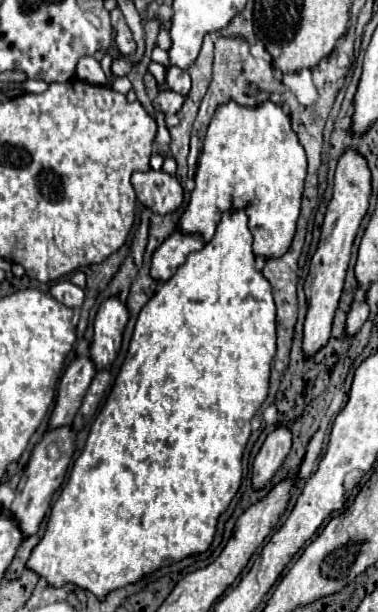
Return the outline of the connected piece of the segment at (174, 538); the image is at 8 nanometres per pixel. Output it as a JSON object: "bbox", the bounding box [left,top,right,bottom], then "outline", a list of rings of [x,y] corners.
{"bbox":[28,209,276,595],"outline":[[[230,209],[222,215],[222,221],[212,237],[200,251],[194,251],[186,257],[186,261],[176,269],[176,273],[162,283],[162,287],[154,293],[154,297],[142,307],[134,335],[130,341],[128,355],[120,367],[120,373],[114,381],[114,387],[92,423],[88,441],[82,449],[82,455],[76,459],[68,483],[62,489],[58,501],[52,505],[50,519],[46,525],[46,533],[42,541],[34,547],[28,569],[36,571],[40,577],[48,581],[48,585],[62,587],[66,583],[74,583],[78,587],[86,587],[94,595],[106,595],[126,583],[134,583],[140,577],[148,575],[152,569],[160,569],[162,565],[170,565],[194,553],[204,553],[214,539],[216,521],[222,511],[230,505],[242,481],[242,453],[250,437],[250,419],[256,415],[258,407],[268,397],[270,383],[270,365],[276,355],[276,303],[272,297],[270,281],[256,271],[254,253],[252,253],[252,233],[248,231],[248,215],[246,209]]]}

